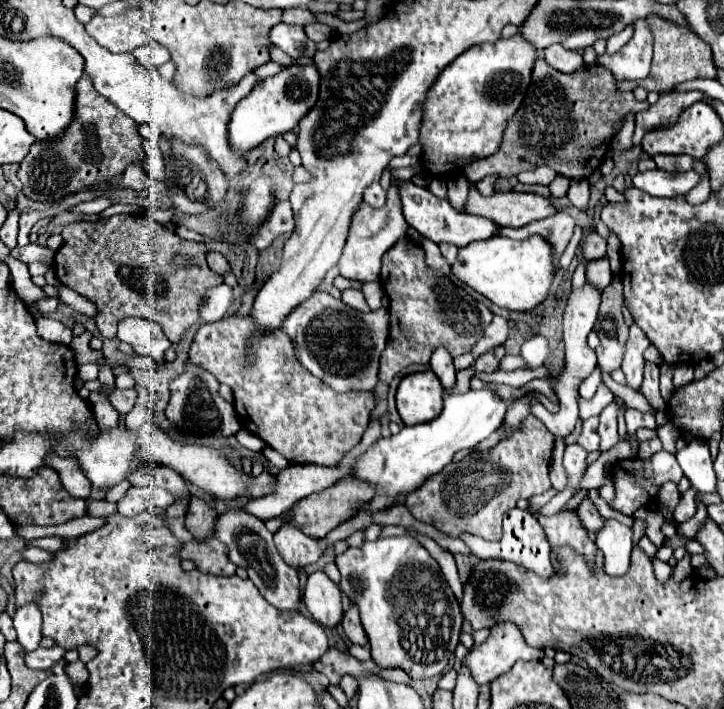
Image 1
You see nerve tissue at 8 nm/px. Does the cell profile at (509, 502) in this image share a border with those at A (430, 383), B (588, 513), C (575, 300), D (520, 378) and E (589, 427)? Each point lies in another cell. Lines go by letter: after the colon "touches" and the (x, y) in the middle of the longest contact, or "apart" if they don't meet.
A: apart
B: apart
C: touches (544, 424)
D: apart
E: apart

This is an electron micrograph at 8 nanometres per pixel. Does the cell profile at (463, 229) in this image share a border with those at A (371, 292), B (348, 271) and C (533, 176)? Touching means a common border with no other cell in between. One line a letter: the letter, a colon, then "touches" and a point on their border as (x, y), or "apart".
A: apart
B: touches (401, 204)
C: apart

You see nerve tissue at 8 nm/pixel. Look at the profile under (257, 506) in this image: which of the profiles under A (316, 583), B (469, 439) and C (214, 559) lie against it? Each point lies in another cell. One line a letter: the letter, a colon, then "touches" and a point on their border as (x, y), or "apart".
A: apart
B: touches (365, 452)
C: apart

